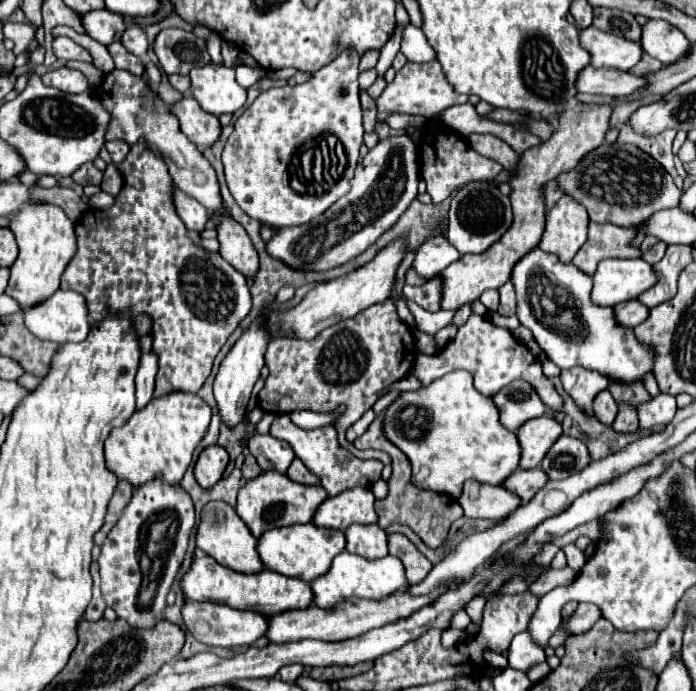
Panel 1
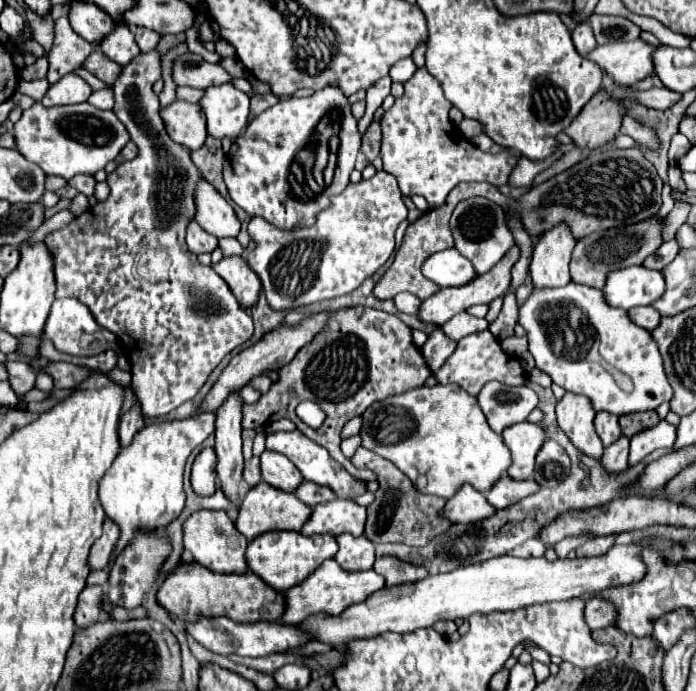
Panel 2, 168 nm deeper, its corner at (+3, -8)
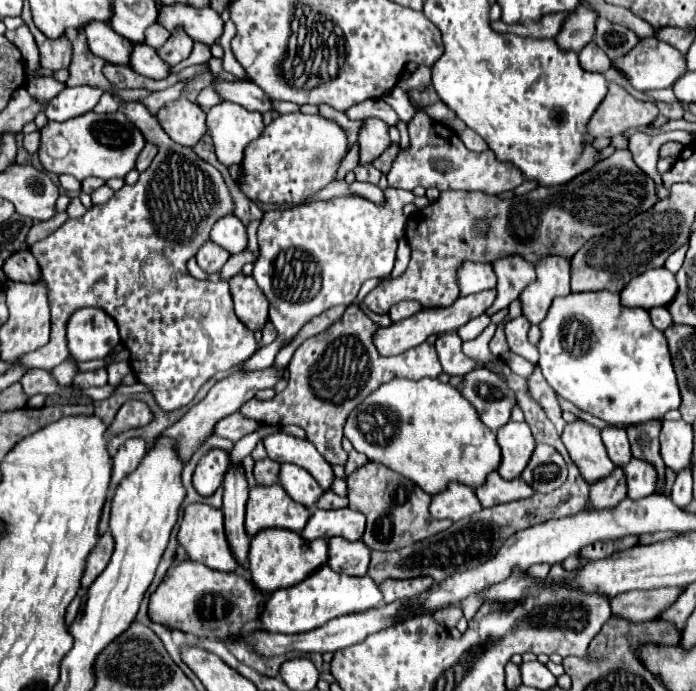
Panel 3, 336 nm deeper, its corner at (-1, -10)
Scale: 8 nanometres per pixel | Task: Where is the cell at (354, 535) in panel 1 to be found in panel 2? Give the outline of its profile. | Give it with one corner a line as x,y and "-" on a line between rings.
340,534
336,536
338,542
338,552
334,560
348,572
354,570
368,570
374,564
374,544
368,542
368,538
358,536
354,538
352,534

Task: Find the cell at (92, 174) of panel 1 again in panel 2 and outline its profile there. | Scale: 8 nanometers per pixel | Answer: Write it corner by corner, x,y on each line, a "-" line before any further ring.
78,174
74,178
68,180
70,186
74,186
78,192
82,192
84,196
92,196
94,194
94,186
96,186
96,180
94,176
86,176
86,174

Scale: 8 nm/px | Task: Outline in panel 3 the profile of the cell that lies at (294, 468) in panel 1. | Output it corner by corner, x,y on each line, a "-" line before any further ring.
324,492
324,496
320,496
320,500
316,502
316,508
324,508
324,510
330,510
330,508
344,508
348,506
348,500
334,494
334,492

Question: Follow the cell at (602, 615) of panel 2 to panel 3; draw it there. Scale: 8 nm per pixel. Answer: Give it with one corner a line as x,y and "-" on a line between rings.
680,588
624,592
620,596
610,598
612,616
628,616
628,620
652,620
658,616
660,610
672,604
672,600
676,600
678,594
680,594

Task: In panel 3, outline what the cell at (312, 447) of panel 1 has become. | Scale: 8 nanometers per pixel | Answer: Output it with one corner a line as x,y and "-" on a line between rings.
276,432
264,438
264,446
268,452
268,458
276,462
290,462
296,466
302,466
308,470
314,480
324,488
330,490
334,480
332,466
320,456
320,452
314,448
314,444
306,438
296,438
286,432

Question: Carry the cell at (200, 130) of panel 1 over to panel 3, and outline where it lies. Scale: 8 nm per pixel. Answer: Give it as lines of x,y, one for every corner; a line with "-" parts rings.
184,98
166,104
158,112
158,120
166,134
182,146
192,148
206,134
206,112

